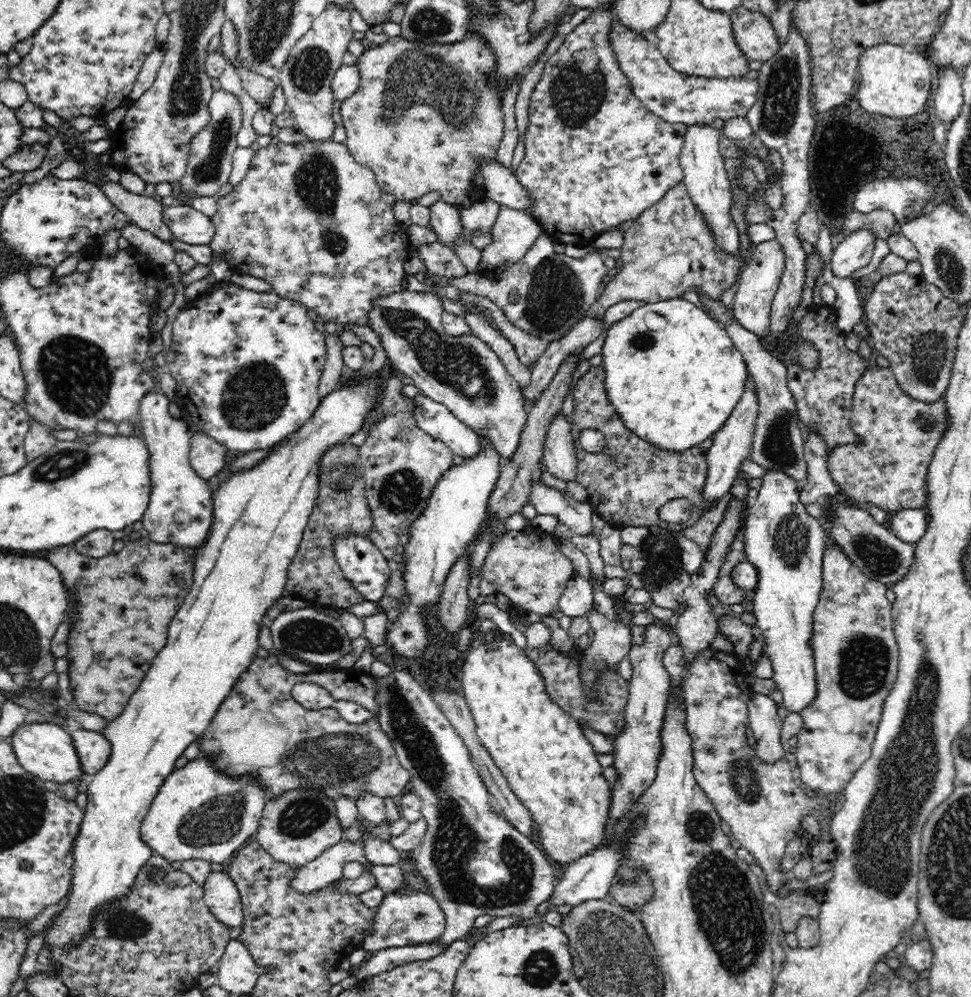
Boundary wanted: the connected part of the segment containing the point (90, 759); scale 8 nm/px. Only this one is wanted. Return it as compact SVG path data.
M83 728L75 730L70 736L72 736L72 742L78 753L80 767L84 771L85 777L88 778L102 770L110 756L110 741L106 740L106 737L98 731Z

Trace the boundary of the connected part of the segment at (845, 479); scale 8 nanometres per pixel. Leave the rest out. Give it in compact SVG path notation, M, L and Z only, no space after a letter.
M872 363L856 384L852 412L850 425L860 442L835 447L827 462L844 497L857 506L878 506L888 516L906 508L925 508L929 464L951 417L945 395L934 402L916 400L898 385L890 368Z

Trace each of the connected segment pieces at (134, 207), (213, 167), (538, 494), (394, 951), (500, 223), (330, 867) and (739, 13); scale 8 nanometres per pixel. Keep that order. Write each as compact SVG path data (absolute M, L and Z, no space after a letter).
M107 182L101 187L110 202L128 215L130 221L136 223L164 243L172 244L177 238L163 219L163 205L148 196L134 194L122 188L120 183Z
M220 89L210 100L210 122L191 142L189 159L184 176L176 183L175 195L180 192L195 192L199 196L216 196L220 187L226 184L232 172L232 154L236 150L236 134L242 126L242 108L234 95Z
M541 478L532 482L528 503L535 507L537 514L555 516L558 522L568 526L572 535L584 536L592 530L593 506L574 499L566 490L546 485Z
M438 943L401 946L392 948L382 948L373 952L370 959L354 974L360 981L372 978L386 972L390 968L396 968L398 965L414 962L416 960L430 960L443 952Z
M500 204L492 225L493 243L482 251L478 274L498 273L518 262L544 230L532 215Z
M343 839L331 847L312 863L295 871L290 887L296 893L313 893L342 879L342 868L348 862L368 862L361 843L351 843L348 839Z
M737 6L729 13L734 38L744 56L750 61L760 60L767 64L782 46L772 23L758 12Z

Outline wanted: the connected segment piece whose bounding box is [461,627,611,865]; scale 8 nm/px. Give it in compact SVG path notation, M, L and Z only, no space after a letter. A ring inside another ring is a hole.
M480 627L475 631L476 634L472 634L470 638L470 644L468 650L466 650L466 658L463 660L462 665L462 688L464 697L467 700L471 715L474 719L475 729L480 739L480 742L486 750L490 753L492 760L496 763L496 766L500 768L502 774L508 781L508 787L513 790L515 796L524 804L524 807L530 811L532 819L537 826L538 837L537 840L542 842L544 850L548 853L548 856L560 864L571 864L586 854L593 852L596 848L604 846L606 838L606 820L609 818L610 804L611 804L611 785L605 779L603 775L603 767L598 763L596 759L596 751L590 744L577 720L571 718L571 716L562 710L558 706L557 702L552 700L552 697L546 690L545 680L537 671L536 663L530 660L527 655L526 648L518 647L511 640L510 636L502 633L496 639L495 643L490 640L490 636L481 631Z

